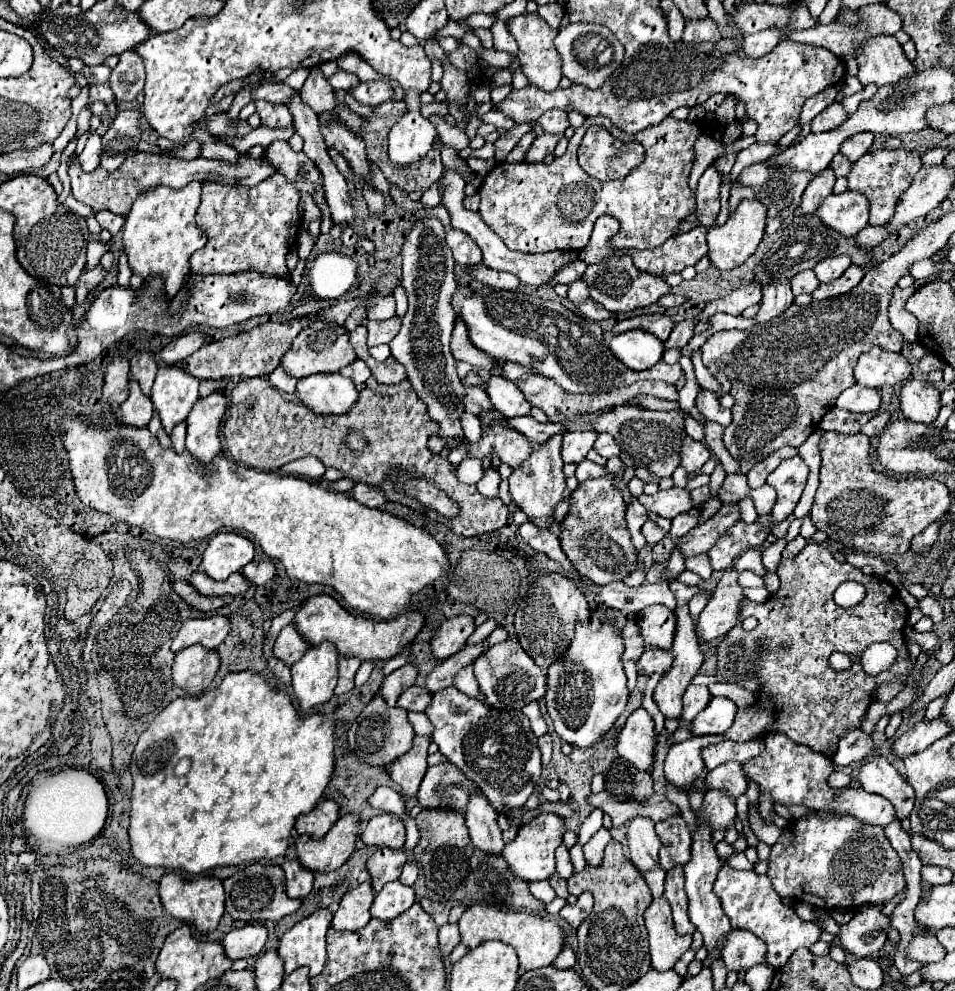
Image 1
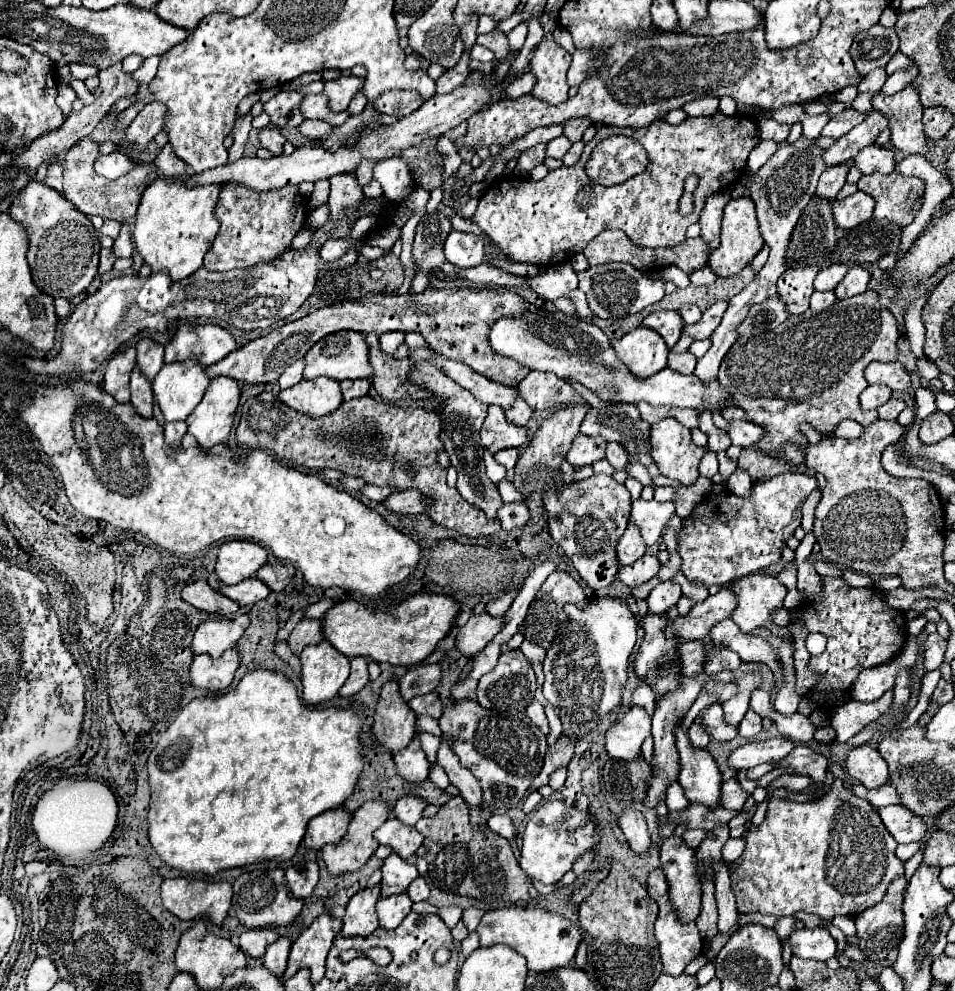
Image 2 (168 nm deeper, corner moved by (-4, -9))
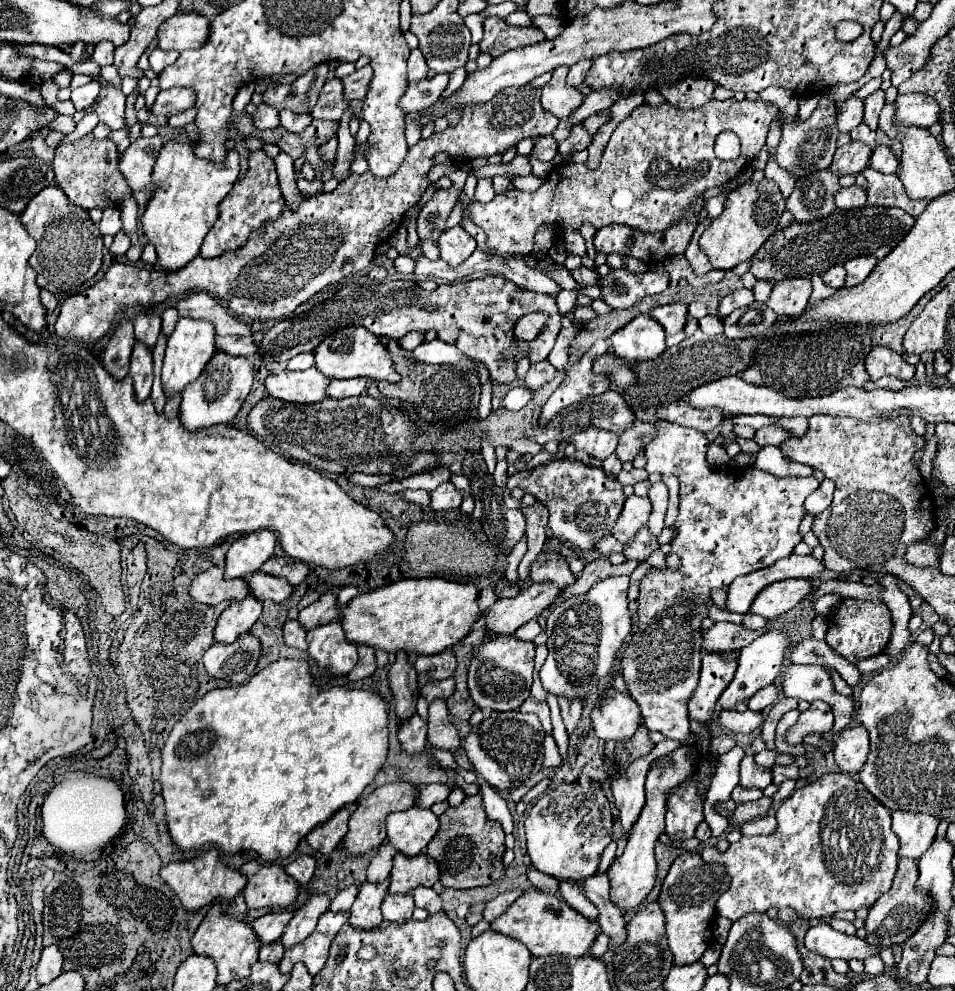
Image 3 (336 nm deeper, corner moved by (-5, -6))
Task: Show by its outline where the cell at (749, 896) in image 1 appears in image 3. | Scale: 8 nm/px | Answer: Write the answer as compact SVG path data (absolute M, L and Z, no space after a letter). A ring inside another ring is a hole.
M825 922L809 928L809 932L805 936L805 946L813 952L819 952L819 954L831 958L831 960L833 958L865 960L865 958L881 952L881 946L873 946L865 938L847 936L843 932L837 932Z

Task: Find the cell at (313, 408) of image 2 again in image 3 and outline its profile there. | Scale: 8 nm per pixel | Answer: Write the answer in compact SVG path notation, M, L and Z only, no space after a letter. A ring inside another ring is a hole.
M315 366L303 372L285 370L281 374L269 374L265 378L265 388L273 398L293 404L311 404L327 398L327 384L329 378L323 376Z

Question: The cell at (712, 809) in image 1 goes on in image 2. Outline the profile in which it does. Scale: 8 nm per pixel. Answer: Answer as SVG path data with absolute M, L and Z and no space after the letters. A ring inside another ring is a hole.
M728 779L722 785L722 807L724 809L740 811L746 799L748 799L748 795L742 791L742 787L740 787L740 783L736 779Z

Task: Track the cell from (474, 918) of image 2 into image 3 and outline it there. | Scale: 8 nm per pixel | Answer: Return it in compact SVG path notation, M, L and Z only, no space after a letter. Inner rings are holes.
M515 888L515 890L509 890L509 892L503 892L499 894L495 900L487 902L487 908L485 908L485 920L493 922L497 916L501 916L519 896L523 894L521 888Z

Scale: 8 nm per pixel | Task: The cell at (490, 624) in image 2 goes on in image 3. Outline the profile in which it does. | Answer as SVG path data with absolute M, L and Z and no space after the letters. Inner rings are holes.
M553 582L531 584L525 590L519 590L513 598L497 600L487 612L487 630L493 634L513 634L519 626L537 618L561 596L561 588Z

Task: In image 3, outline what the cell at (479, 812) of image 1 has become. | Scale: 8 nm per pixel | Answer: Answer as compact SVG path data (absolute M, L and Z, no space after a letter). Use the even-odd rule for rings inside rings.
M433 700L429 704L429 716L427 716L427 740L435 746L435 748L445 748L455 752L459 748L459 736L457 736L457 728L451 724L449 716L447 716L447 706L445 700Z

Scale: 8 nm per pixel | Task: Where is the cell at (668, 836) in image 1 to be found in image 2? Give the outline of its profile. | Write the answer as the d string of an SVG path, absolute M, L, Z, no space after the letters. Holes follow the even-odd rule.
M690 829L690 831L686 831L682 835L682 839L684 839L684 843L690 849L694 849L694 847L698 847L698 843L702 843L702 835L706 835L706 831L702 831L702 829Z

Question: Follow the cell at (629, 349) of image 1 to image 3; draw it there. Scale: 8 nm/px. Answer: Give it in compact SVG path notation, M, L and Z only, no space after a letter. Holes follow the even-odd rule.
M649 314L633 318L611 336L613 350L627 362L643 362L659 356L665 350L665 332Z

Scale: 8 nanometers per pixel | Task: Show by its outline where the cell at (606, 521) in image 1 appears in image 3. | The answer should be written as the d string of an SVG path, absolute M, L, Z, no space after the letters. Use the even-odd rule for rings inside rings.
M557 458L537 468L531 468L527 478L519 482L519 488L533 494L549 510L549 528L555 536L571 542L581 550L593 550L595 542L611 532L611 524L619 518L625 502L623 486L615 476L603 472L603 468L591 468L583 462Z

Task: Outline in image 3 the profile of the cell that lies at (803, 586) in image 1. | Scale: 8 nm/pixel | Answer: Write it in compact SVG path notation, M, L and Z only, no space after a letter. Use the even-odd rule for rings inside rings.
M845 598L843 606L835 612L835 616L829 620L829 632L827 632L827 644L837 650L843 658L847 658L851 664L881 654L889 642L891 636L891 612L885 602L881 600L853 600Z

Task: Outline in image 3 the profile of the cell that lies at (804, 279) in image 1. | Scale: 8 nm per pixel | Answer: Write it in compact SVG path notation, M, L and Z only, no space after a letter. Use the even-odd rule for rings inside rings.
M797 278L797 280L781 280L773 286L769 300L765 302L777 316L797 316L803 312L811 296L811 280Z

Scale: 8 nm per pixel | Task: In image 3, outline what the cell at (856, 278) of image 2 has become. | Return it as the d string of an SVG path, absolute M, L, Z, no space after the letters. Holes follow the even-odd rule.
M857 256L857 258L847 260L843 264L845 270L847 270L845 286L857 286L857 284L861 284L871 274L871 270L875 268L875 264L877 264L875 256Z

